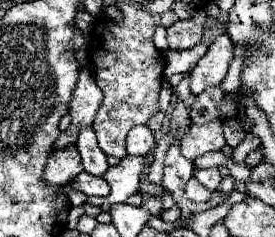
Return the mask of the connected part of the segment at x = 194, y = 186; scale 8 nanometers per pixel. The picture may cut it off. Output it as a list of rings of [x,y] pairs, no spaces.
[[[195,177],[189,179],[185,191],[187,191],[187,197],[189,197],[191,201],[195,201],[195,203],[205,203],[205,201],[211,199],[211,191],[209,191],[207,187],[203,187]]]

